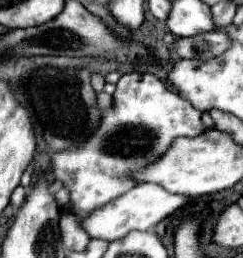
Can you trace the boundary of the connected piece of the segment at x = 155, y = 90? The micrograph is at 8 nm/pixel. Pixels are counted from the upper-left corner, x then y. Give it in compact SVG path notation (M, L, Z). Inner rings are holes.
M125 73L117 89L113 93L113 107L103 111L99 127L89 135L87 141L77 143L69 149L57 151L51 155L51 175L63 183L63 187L69 191L69 201L73 205L75 217L81 221L87 215L91 215L95 209L107 205L109 201L117 199L125 191L129 191L135 183L133 173L143 171L147 165L155 163L173 143L177 137L197 137L205 131L205 125L201 121L201 111L197 111L187 99L179 97L167 83L163 83L159 77L151 73Z

